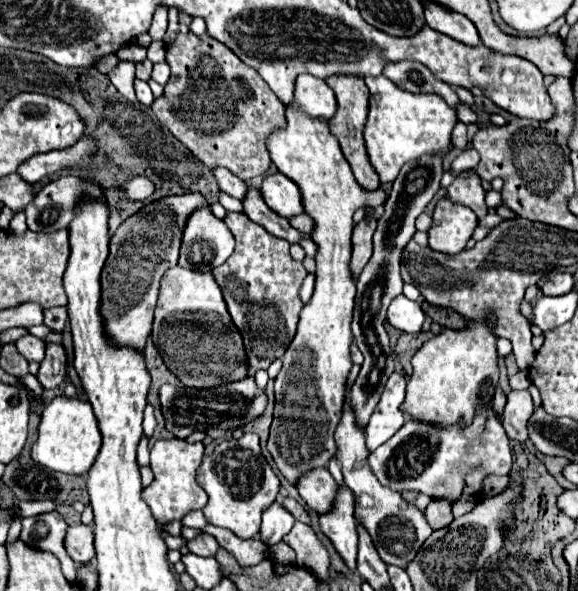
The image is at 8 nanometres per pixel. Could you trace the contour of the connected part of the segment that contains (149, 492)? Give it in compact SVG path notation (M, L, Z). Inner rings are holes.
M156 440L150 448L150 468L154 472L154 482L142 490L146 504L152 508L154 518L160 524L170 520L182 520L190 510L204 508L208 496L196 484L196 468L204 456L204 444L188 444L186 440Z

